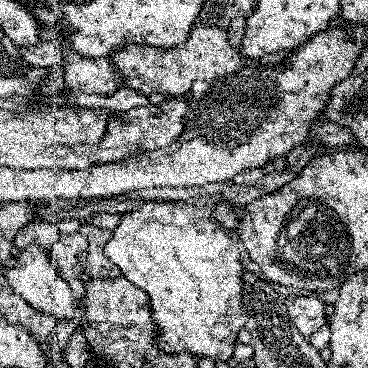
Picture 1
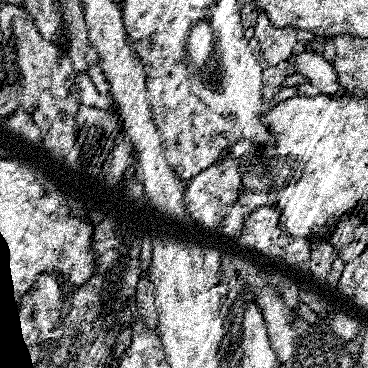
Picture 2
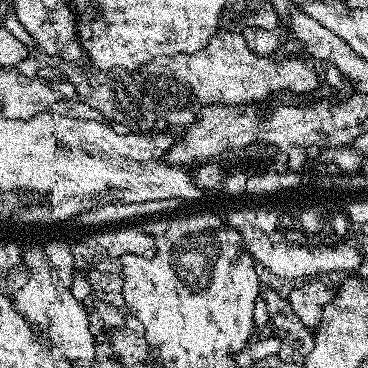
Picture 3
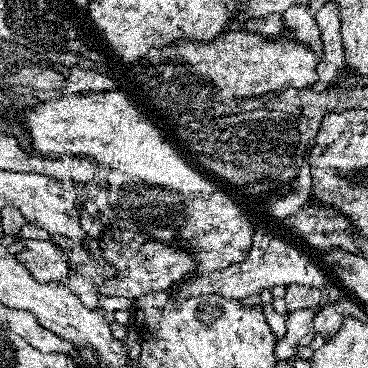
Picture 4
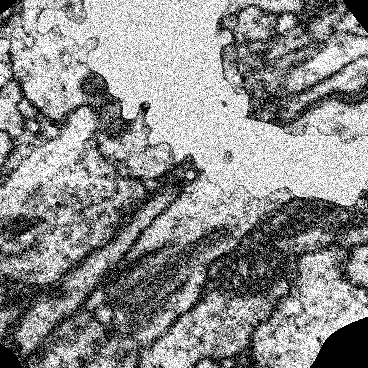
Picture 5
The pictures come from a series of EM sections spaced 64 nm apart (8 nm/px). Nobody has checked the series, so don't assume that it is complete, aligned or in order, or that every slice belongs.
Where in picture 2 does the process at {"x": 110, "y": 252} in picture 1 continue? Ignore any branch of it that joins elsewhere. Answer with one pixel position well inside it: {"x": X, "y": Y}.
{"x": 328, "y": 157}

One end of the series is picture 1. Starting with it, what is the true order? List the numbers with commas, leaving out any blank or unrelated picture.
1, 3, 2, 5, 4

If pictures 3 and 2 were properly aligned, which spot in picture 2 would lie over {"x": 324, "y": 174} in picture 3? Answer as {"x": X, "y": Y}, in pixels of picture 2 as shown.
{"x": 106, "y": 81}

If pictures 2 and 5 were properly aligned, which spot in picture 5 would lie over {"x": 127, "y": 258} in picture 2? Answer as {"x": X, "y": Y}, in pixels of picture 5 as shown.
{"x": 315, "y": 212}

